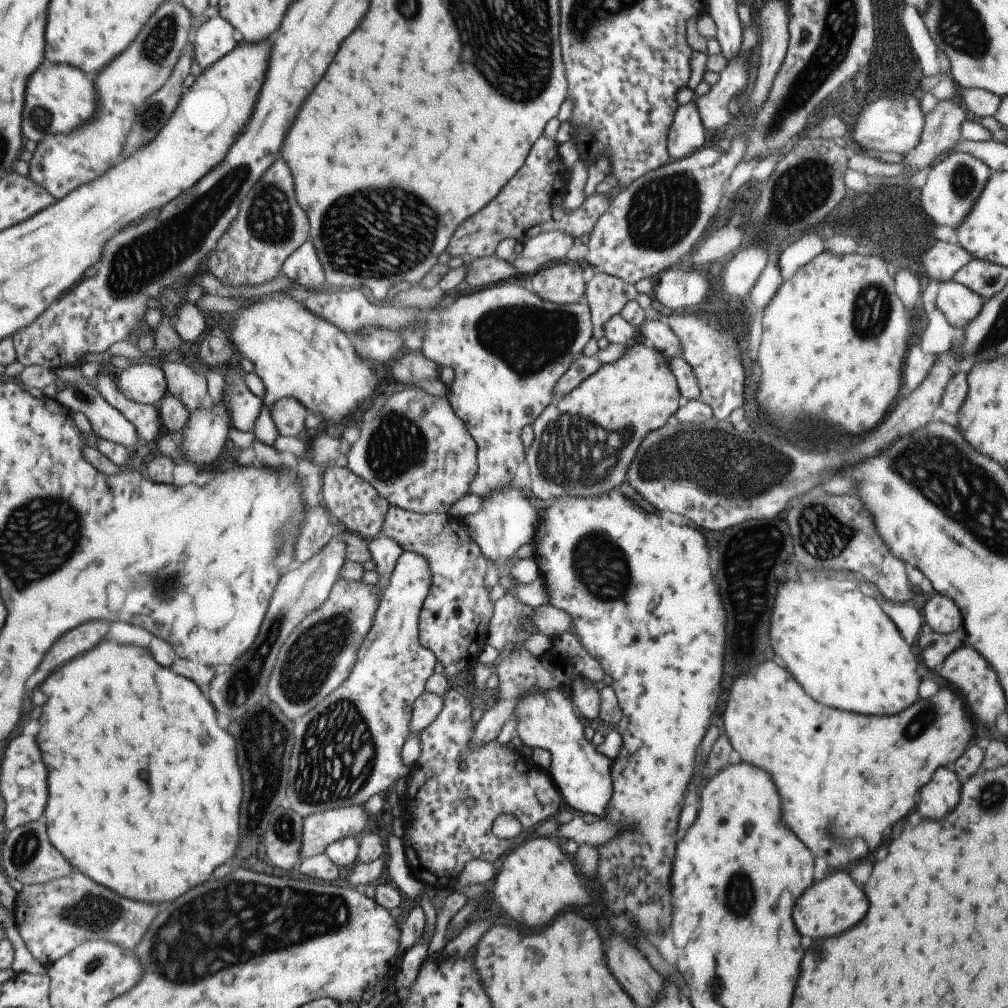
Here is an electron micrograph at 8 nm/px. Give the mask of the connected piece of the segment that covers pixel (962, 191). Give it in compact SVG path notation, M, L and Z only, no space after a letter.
M963 150L947 153L940 161L933 164L921 187L923 212L930 217L935 226L949 226L954 231L964 219L966 212L969 212L974 200L977 200L989 171L983 162Z

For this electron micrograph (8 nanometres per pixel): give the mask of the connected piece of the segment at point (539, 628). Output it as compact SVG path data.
M549 603L535 607L530 614L530 621L536 632L552 638L569 631L573 625L572 619L565 611Z

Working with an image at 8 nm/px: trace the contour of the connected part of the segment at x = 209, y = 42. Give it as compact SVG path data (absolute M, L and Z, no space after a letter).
M219 15L205 19L195 31L193 44L189 47L190 54L194 54L195 62L201 70L209 68L221 56L231 52L238 38L234 28Z

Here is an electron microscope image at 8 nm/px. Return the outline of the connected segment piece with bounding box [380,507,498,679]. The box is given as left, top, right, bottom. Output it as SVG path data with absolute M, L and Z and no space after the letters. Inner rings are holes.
M389 507L385 513L381 534L390 537L402 552L415 553L425 560L430 572L427 594L421 602L417 615L418 641L429 649L435 660L443 666L445 678L457 678L473 669L487 640L487 624L498 604L489 598L489 589L483 584L487 559L467 532L463 520L457 520L449 513L427 513L420 515L397 507Z

